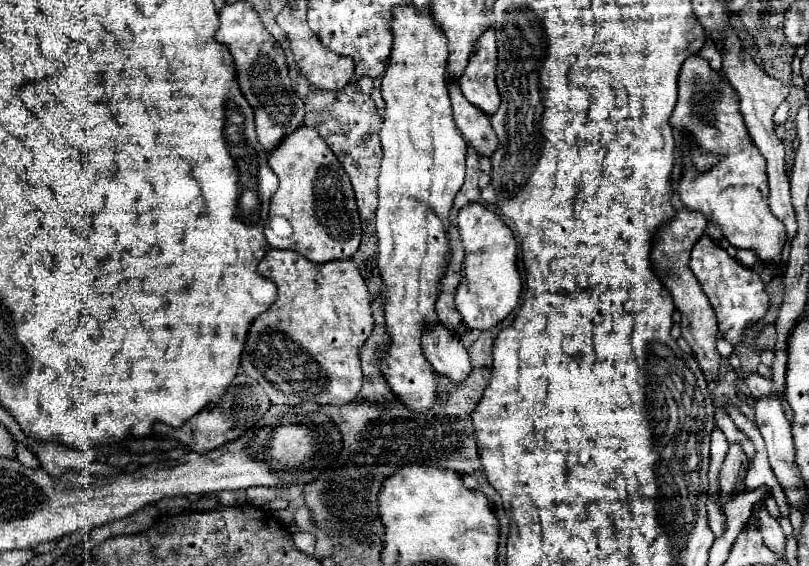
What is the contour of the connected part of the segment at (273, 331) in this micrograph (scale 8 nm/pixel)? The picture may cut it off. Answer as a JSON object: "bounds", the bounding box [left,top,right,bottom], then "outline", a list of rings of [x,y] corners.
{"bounds":[242,248,374,406],"outline":[[[270,248],[262,262],[258,264],[258,272],[278,286],[278,300],[274,306],[260,314],[252,322],[248,332],[246,348],[242,354],[242,372],[254,378],[264,392],[268,394],[272,404],[332,404],[344,406],[356,398],[362,388],[362,370],[358,352],[368,340],[374,328],[372,316],[372,302],[362,272],[356,268],[352,260],[342,262],[326,262],[318,266],[310,262],[302,254],[294,250],[276,250]]]}

